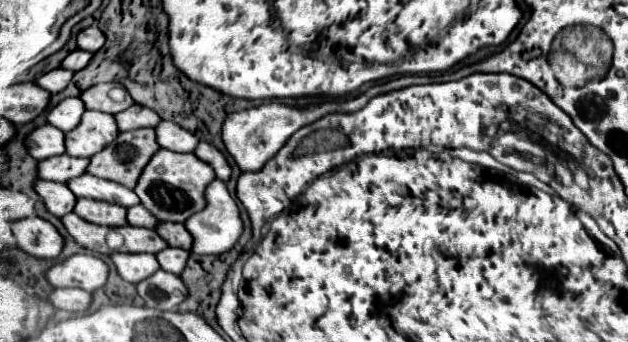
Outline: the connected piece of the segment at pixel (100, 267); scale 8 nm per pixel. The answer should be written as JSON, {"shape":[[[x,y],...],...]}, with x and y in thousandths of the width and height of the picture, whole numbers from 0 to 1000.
{"shape":[[[119,743],[75,789],[75,819],[88,842],[132,842],[151,854],[170,830],[174,778],[145,743]]]}

